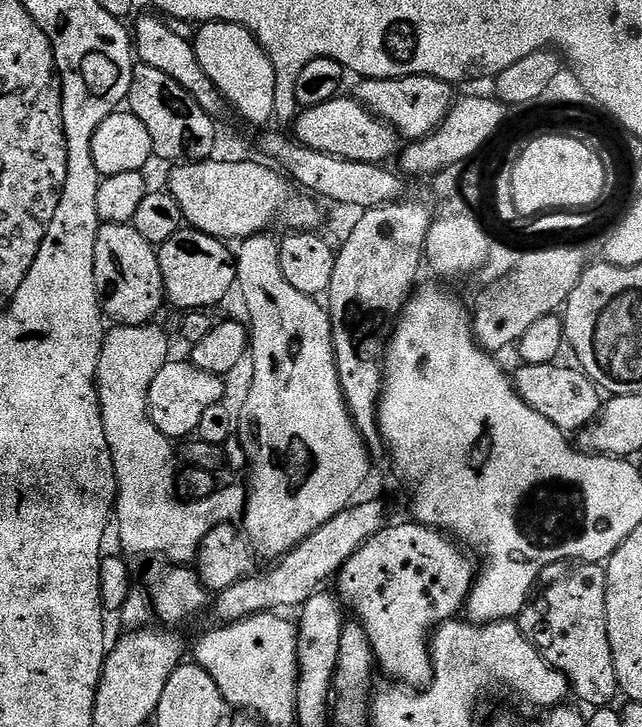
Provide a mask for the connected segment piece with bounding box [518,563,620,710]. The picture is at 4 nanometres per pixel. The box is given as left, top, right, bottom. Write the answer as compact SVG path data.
M581 563L579 566L573 567L573 570L569 576L564 576L561 580L556 580L548 589L544 592L544 601L541 604L536 602L529 602L523 610L520 611L518 617L518 623L522 634L528 637L532 641L538 651L540 651L540 657L545 660L550 666L554 666L568 679L568 687L573 697L577 696L584 704L589 704L589 709L595 710L598 708L607 708L613 703L612 699L618 696L618 689L620 683L616 677L616 671L614 670L614 654L610 650L610 634L608 633L608 623L606 622L606 578L608 577L607 571L600 564L586 564Z

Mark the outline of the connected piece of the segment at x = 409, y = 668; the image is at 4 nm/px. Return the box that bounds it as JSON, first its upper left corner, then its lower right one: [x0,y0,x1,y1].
[338,522,478,690]

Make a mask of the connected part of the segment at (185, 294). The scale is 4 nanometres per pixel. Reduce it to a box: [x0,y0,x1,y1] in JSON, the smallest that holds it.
[158,226,237,310]

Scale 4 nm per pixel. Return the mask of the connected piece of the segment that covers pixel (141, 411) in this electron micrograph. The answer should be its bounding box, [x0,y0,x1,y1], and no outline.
[96,323,246,566]

